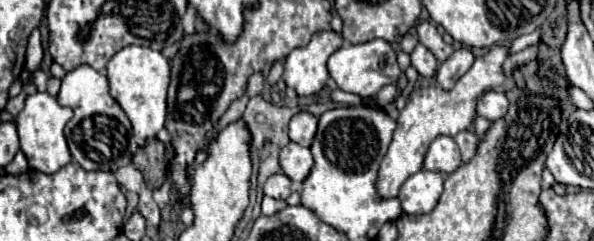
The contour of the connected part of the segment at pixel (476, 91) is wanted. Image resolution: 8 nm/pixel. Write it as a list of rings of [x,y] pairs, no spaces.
[[[492,47],[484,57],[478,57],[470,71],[458,79],[452,91],[442,91],[440,87],[420,87],[410,93],[408,105],[400,111],[398,127],[394,131],[394,139],[390,143],[390,149],[380,163],[378,179],[376,179],[376,191],[382,199],[392,199],[398,195],[400,185],[414,173],[422,169],[422,159],[428,149],[428,145],[438,135],[454,137],[460,131],[466,131],[474,117],[476,117],[476,101],[486,91],[508,91],[514,87],[514,81],[502,75],[502,63],[508,55],[506,47]]]

